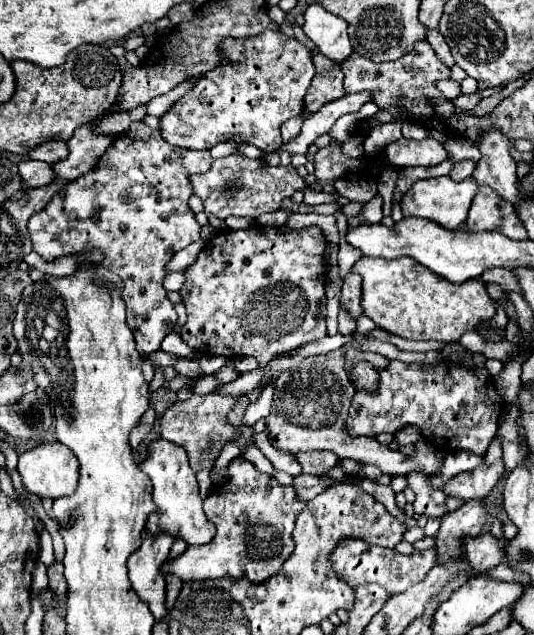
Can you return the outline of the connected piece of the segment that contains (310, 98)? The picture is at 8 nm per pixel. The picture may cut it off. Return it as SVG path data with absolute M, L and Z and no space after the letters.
M312 51L312 61L316 67L316 75L304 97L304 109L310 113L318 111L322 103L340 99L344 95L342 87L344 75L340 71L340 65L334 63L332 59L326 59L326 55L322 55L320 51Z

